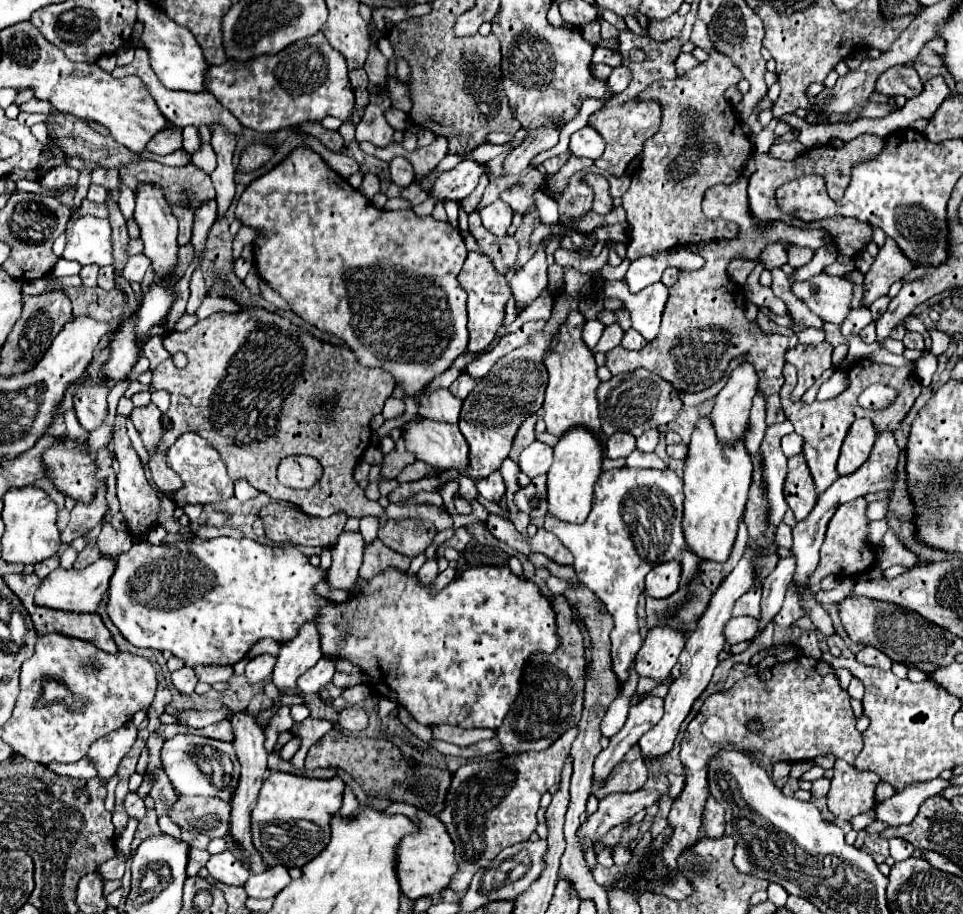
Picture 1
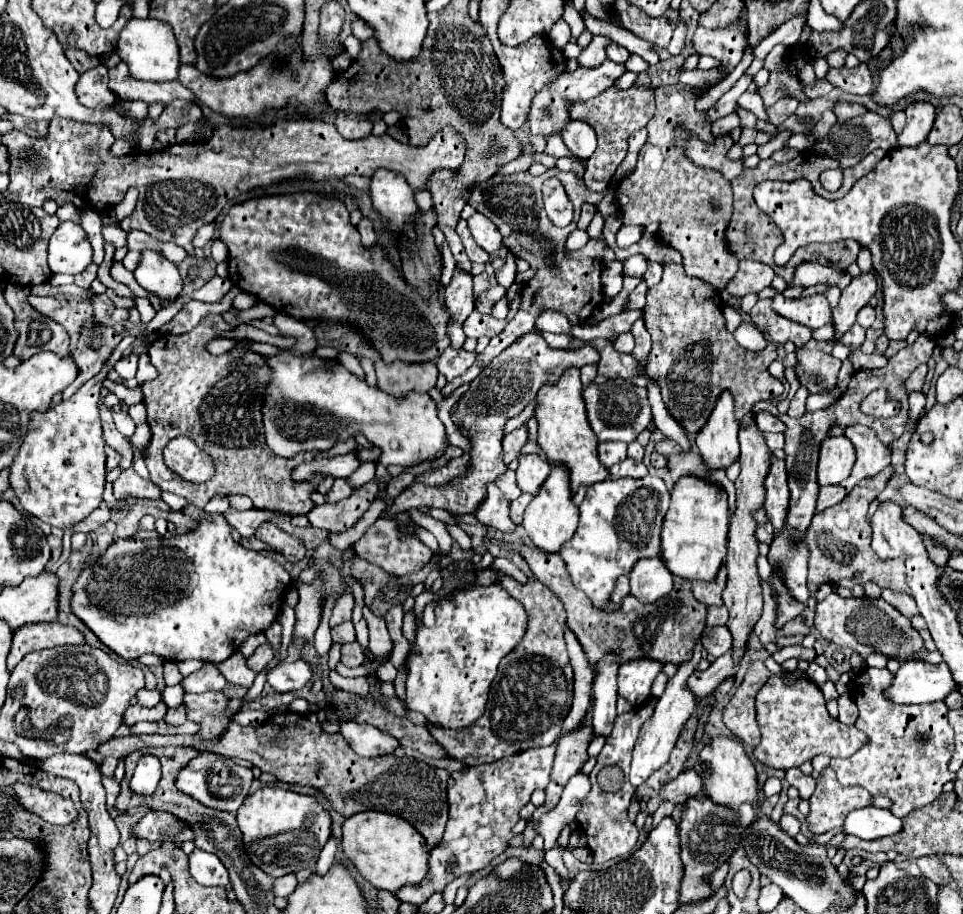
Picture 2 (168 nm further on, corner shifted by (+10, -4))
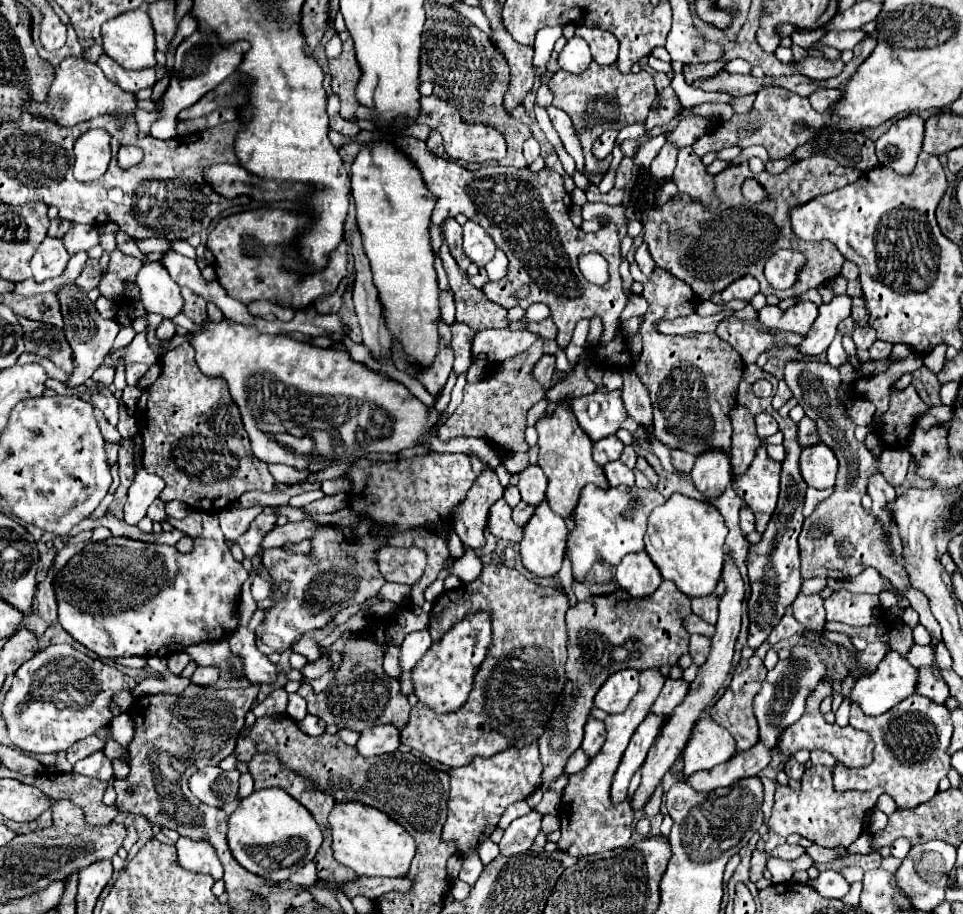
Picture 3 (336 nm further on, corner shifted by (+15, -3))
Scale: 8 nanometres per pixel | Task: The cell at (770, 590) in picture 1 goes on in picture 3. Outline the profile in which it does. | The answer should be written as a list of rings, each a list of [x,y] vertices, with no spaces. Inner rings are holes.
[[[666,678],[660,696],[658,696],[656,702],[652,704],[652,712],[668,716],[678,704],[684,702],[684,698],[686,698],[686,694],[688,694],[688,688],[690,688],[690,682],[686,682],[684,678],[678,678],[678,680]]]

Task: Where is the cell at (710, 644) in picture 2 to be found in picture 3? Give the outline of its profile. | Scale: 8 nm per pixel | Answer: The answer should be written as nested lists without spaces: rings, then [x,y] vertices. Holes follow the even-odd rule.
[[[692,634],[690,636],[690,656],[694,658],[694,664],[704,664],[708,654],[710,654],[710,648],[712,648],[712,640],[710,638],[704,638],[702,634]]]

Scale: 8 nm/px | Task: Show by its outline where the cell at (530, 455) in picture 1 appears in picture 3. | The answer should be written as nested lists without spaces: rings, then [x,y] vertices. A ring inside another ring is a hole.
[[[528,464],[522,472],[518,472],[518,490],[526,504],[536,506],[546,494],[548,478],[538,464]]]

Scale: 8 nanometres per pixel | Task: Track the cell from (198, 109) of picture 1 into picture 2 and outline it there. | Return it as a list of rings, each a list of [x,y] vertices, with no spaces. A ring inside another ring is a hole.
[[[123,61],[113,69],[109,69],[109,87],[121,99],[127,99],[127,101],[133,101],[133,99],[143,99],[147,103],[155,103],[155,101],[169,103],[173,99],[195,101],[195,95],[189,89],[185,89],[179,81],[167,81],[167,83],[137,81],[135,77],[131,77]]]

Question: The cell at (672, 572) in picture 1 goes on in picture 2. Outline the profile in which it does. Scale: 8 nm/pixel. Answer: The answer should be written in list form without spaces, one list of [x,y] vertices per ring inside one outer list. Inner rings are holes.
[[[659,557],[641,559],[629,573],[631,595],[641,603],[653,603],[673,589],[673,575]]]

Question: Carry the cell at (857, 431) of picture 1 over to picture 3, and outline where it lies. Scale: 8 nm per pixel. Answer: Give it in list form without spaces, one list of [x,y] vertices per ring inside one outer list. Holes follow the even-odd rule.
[[[824,444],[806,446],[800,454],[800,470],[808,486],[812,488],[832,488],[836,484],[838,460],[834,452]]]

